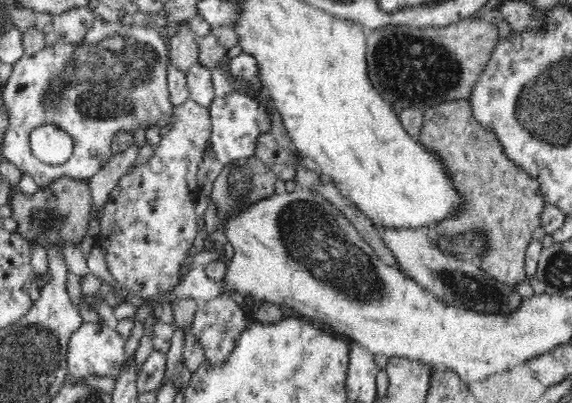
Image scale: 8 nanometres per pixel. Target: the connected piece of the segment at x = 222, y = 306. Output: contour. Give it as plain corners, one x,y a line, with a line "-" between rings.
223,294
208,301
200,302
190,331
197,337
198,343
204,350
205,359
212,365
220,366
232,353
237,344
237,339
248,324
243,308
240,308
230,295

